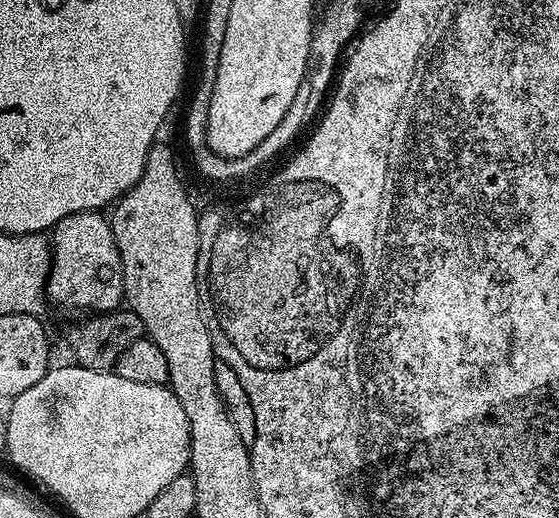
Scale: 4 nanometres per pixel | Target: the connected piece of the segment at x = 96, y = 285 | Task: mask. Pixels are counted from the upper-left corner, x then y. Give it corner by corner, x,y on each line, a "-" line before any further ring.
86,210
85,212
77,212
73,216
65,216
65,220
61,220
49,234
49,245
51,248
51,271
47,274
47,289
45,298
48,303
51,302
55,306
60,306
63,310
87,310
83,312
94,312
97,314
110,314
112,310
120,309
123,297
123,265
121,264
121,252
117,252
117,240
113,236
113,228
110,221
98,210

